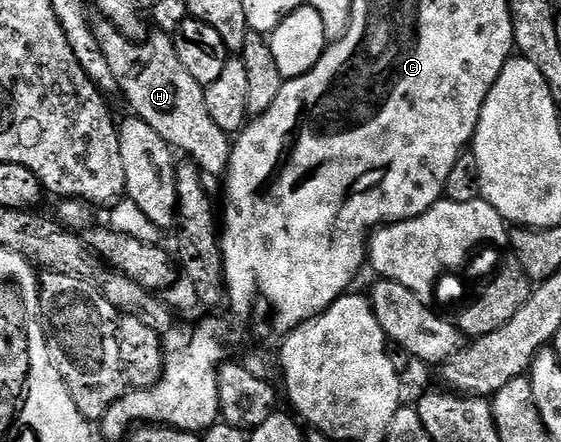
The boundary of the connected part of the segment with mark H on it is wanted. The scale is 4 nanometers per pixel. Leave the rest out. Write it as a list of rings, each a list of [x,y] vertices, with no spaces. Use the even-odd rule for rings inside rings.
[[[107,20],[97,21],[94,29],[106,62],[116,77],[119,93],[124,93],[132,109],[129,111],[146,120],[146,124],[150,124],[150,128],[154,128],[154,132],[158,132],[173,151],[180,153],[181,150],[205,175],[223,175],[230,164],[233,139],[214,124],[206,108],[204,87],[190,76],[190,72],[186,72],[182,60],[178,60],[173,35],[152,32],[148,42],[136,42],[140,40],[133,40]]]

